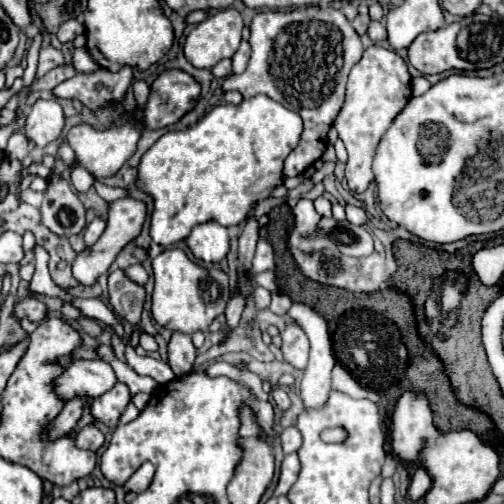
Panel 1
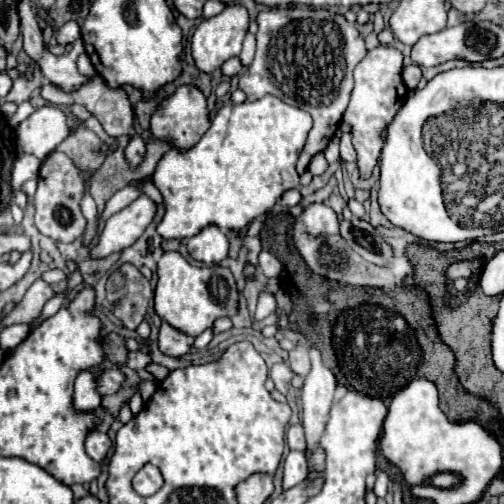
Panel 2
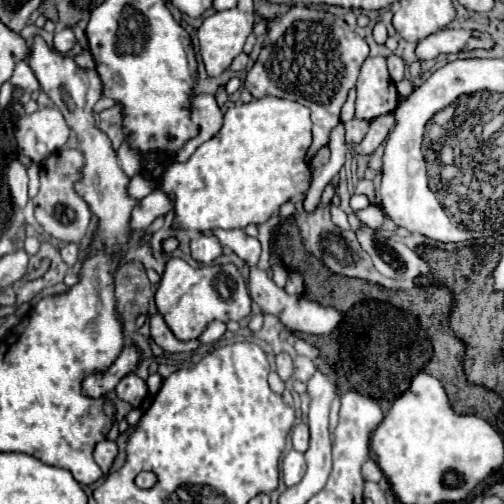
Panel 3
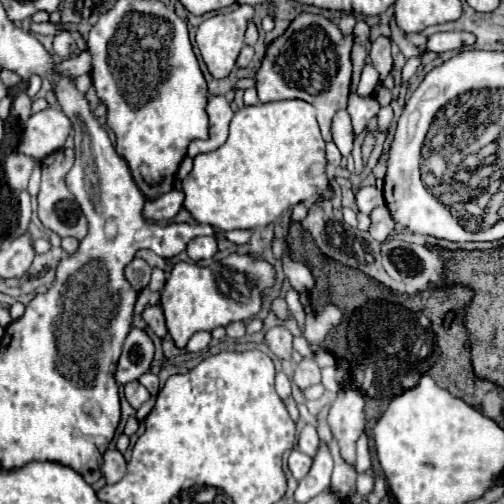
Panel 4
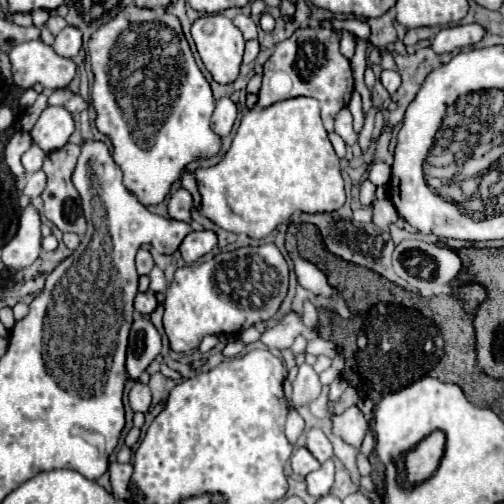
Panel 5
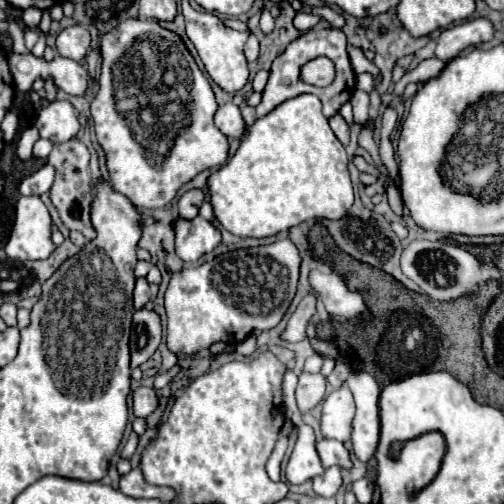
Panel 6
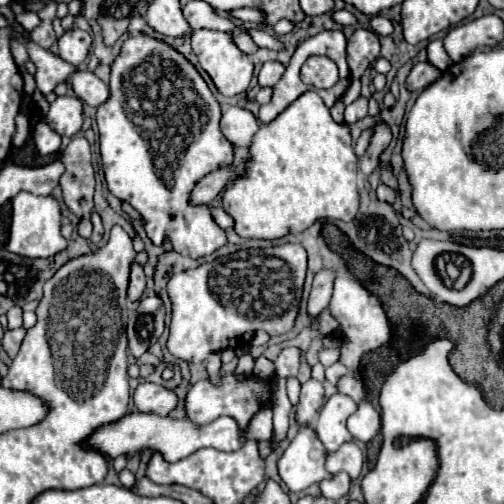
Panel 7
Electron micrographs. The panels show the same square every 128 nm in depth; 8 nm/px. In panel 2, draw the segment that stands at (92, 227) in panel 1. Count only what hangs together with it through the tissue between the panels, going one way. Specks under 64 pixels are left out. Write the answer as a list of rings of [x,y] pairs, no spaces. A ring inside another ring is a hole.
[[[138,182],[128,184],[126,188],[122,188],[120,192],[116,192],[116,194],[106,202],[106,208],[104,208],[104,212],[100,214],[100,218],[102,218],[102,220],[108,220],[108,216],[112,216],[112,214],[120,212],[120,210],[122,210],[122,208],[126,208],[128,204],[132,204],[138,196],[140,196]]]

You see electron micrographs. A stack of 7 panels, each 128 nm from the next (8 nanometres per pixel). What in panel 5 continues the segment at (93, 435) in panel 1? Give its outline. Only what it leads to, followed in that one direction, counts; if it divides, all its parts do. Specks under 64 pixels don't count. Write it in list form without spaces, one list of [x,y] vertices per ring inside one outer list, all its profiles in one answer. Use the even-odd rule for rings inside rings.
[[[110,462],[108,466],[110,472],[110,484],[112,484],[112,492],[118,498],[126,498],[134,492],[134,488],[130,486],[130,476],[132,476],[132,464],[120,464],[120,462]]]

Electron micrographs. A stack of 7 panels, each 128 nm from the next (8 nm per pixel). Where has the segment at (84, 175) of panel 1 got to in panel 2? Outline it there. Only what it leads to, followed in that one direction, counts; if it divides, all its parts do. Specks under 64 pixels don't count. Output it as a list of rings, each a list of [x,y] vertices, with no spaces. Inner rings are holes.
[[[86,192],[86,194],[82,196],[80,206],[82,206],[82,214],[84,214],[84,218],[88,220],[88,228],[86,228],[88,232],[86,232],[86,236],[84,236],[84,242],[86,242],[86,244],[90,244],[90,242],[92,242],[92,238],[96,236],[96,224],[98,224],[96,202],[94,202],[94,198],[90,196],[90,192]]]

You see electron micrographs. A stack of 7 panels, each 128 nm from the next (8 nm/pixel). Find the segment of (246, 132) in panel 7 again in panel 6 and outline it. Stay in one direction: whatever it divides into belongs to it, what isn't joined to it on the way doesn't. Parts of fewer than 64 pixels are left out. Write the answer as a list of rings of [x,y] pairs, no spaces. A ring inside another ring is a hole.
[[[226,102],[224,106],[218,108],[218,112],[214,116],[214,124],[228,138],[244,136],[244,120],[240,114],[240,108],[234,102]]]

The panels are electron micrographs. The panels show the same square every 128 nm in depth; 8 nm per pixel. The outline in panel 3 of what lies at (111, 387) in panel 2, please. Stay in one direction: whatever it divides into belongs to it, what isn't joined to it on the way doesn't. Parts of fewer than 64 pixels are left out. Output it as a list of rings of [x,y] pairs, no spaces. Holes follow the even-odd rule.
[[[126,374],[114,388],[116,396],[122,398],[124,402],[130,402],[132,406],[140,406],[140,402],[148,396],[146,382],[138,378],[136,374]]]

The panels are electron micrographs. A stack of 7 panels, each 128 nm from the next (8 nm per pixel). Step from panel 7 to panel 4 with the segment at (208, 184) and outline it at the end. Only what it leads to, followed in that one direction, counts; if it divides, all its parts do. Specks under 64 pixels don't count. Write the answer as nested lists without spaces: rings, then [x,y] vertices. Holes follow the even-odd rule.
[[[170,190],[154,200],[146,200],[142,216],[146,220],[154,220],[154,222],[170,220],[182,208],[182,200],[184,200],[184,194],[180,190]],[[232,230],[223,232],[225,239],[237,244],[243,245],[247,243],[251,237],[250,230]]]

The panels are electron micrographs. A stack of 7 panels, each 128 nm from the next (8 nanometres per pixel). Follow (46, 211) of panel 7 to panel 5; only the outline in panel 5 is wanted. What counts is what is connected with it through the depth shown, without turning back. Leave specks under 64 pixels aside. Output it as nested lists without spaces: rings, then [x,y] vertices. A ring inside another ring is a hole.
[[[32,204],[24,208],[16,236],[2,248],[6,268],[26,268],[40,256],[40,216]]]

